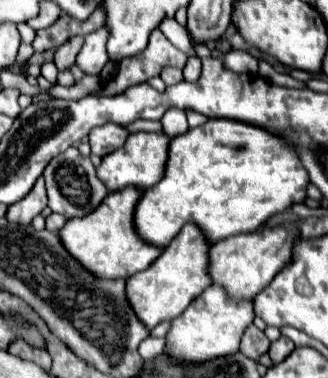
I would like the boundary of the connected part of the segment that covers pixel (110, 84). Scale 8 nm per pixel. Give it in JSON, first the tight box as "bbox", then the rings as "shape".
{"bbox":[92,29,186,97],"shape":[[[154,29],[150,33],[148,47],[132,57],[126,57],[118,63],[118,71],[114,77],[110,77],[98,91],[92,95],[104,95],[112,97],[118,93],[124,93],[132,85],[146,83],[152,77],[158,77],[164,67],[178,67],[182,69],[186,65],[186,55],[178,51],[160,29]]]}

